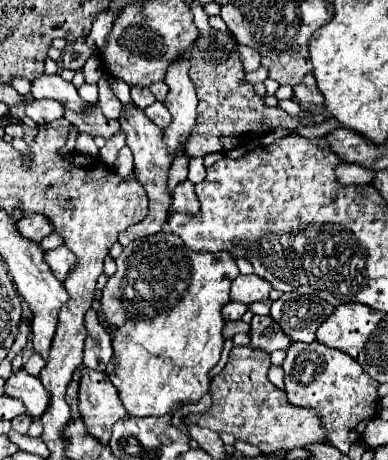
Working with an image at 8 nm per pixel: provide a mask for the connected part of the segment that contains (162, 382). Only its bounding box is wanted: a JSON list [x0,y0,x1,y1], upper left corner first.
[101,231,240,417]

